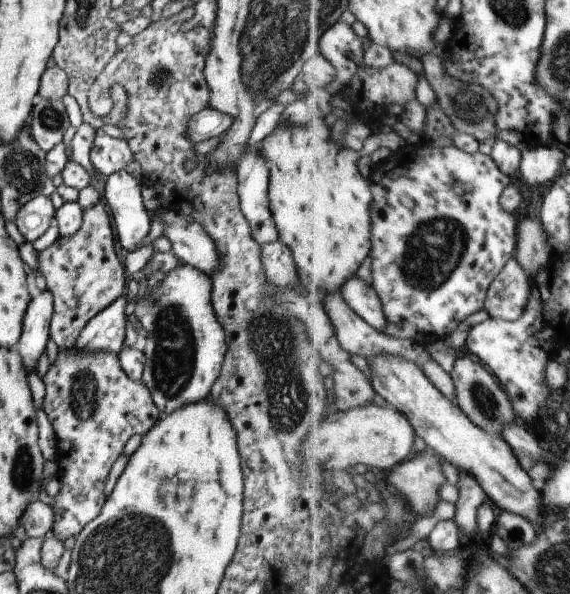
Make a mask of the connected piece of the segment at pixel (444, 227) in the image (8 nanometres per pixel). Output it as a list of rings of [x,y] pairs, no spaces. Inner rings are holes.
[[[428,147],[424,148],[414,159],[411,165],[401,168],[397,173],[384,174],[375,173],[372,176],[373,193],[375,194],[375,203],[372,209],[373,216],[373,285],[376,291],[380,293],[384,304],[384,311],[388,317],[388,327],[386,327],[386,335],[396,337],[396,339],[409,339],[410,341],[430,344],[436,339],[445,340],[452,335],[459,327],[468,320],[470,316],[481,312],[489,303],[490,291],[494,287],[494,281],[498,281],[498,277],[502,275],[502,271],[506,269],[506,265],[510,265],[510,261],[517,257],[518,248],[521,247],[521,221],[516,219],[513,213],[510,213],[504,205],[502,205],[502,195],[506,193],[508,186],[515,179],[506,175],[497,161],[494,161],[492,155],[480,153],[478,150],[474,153],[463,151],[460,147]],[[409,197],[414,201],[414,207],[406,205],[404,199]]]

